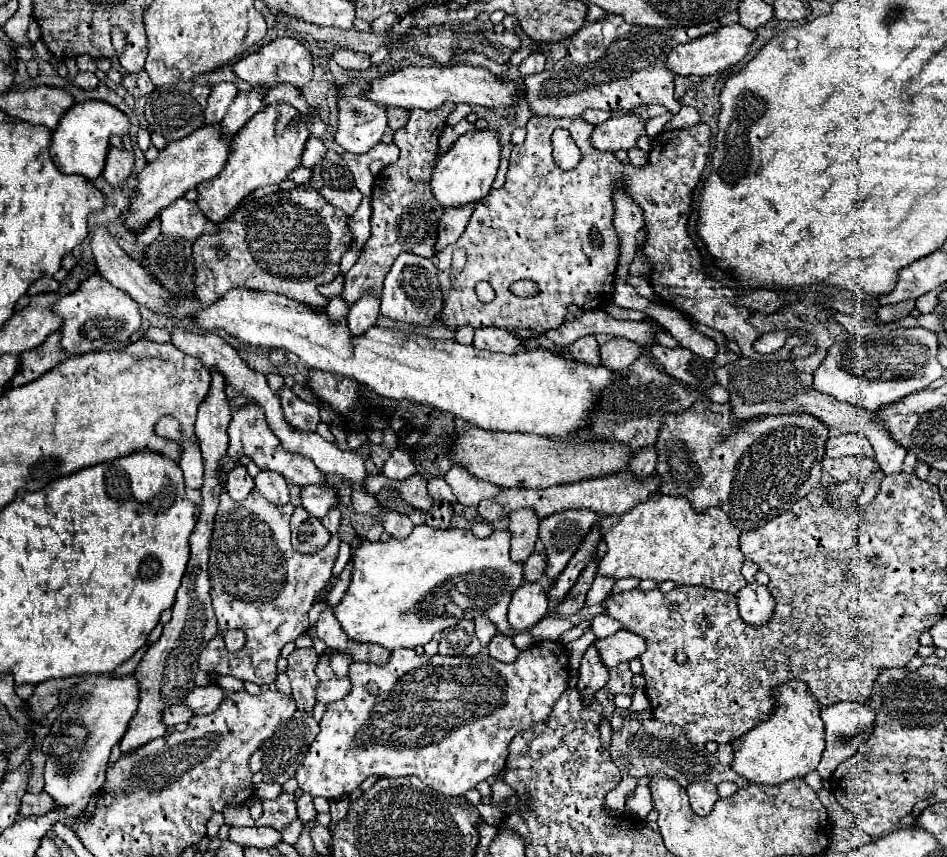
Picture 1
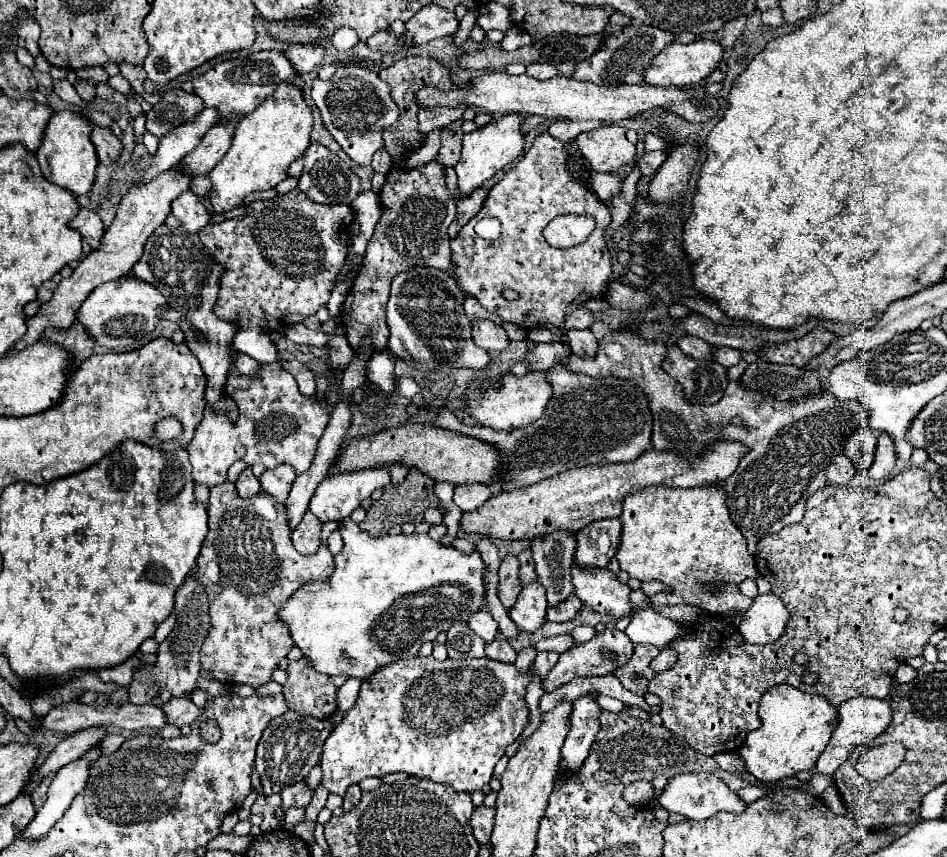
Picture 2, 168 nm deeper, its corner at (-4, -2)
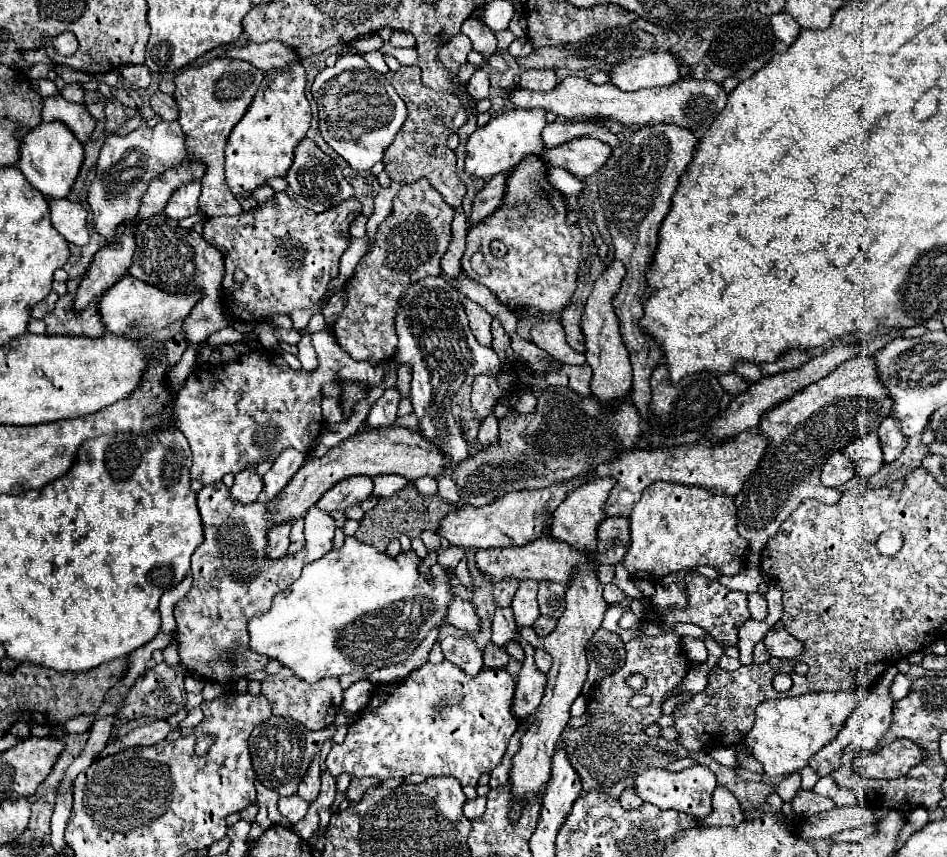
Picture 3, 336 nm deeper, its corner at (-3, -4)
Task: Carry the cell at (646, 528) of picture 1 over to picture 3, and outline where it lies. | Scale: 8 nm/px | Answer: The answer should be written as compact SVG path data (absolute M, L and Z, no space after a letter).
M654 481L650 487L646 487L642 499L634 505L630 513L630 537L632 537L632 545L622 565L628 569L634 580L641 578L655 583L664 579L666 575L696 565L708 565L716 569L720 575L738 575L746 569L744 555L748 543L736 531L736 507L730 495L714 495L700 487Z

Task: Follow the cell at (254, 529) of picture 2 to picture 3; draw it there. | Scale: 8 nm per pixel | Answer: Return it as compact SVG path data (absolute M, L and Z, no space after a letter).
M218 481L198 491L198 509L204 523L204 543L192 555L192 589L178 601L174 615L178 623L182 665L208 683L236 683L248 673L262 671L268 657L254 653L248 645L248 621L270 609L276 593L288 589L304 565L324 557L332 549L336 521L312 507L304 516L306 547L296 555L280 559L266 557L270 511L266 503L242 505L230 497L230 489Z

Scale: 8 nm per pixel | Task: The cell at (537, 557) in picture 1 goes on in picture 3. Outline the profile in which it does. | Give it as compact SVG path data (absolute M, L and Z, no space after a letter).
M518 579L498 581L498 583L494 585L494 601L496 601L496 605L508 607L508 605L512 603L512 599L514 599L514 593L518 591L518 585L520 585Z

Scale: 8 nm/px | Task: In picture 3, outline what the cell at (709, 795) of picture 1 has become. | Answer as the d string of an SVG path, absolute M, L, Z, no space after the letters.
M692 765L678 773L672 773L666 769L648 769L642 775L638 775L634 781L634 789L642 797L642 801L652 803L658 809L674 809L674 811L682 811L694 817L706 817L710 813L714 787L716 787L714 773L702 765Z

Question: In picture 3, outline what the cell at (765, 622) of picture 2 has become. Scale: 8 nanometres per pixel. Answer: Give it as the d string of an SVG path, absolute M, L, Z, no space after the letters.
M770 629L762 639L762 643L766 645L772 657L780 657L780 659L794 659L802 653L802 643L782 629Z

